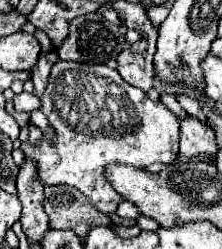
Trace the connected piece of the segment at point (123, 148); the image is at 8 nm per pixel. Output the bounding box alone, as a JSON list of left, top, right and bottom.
[21,60,179,214]

